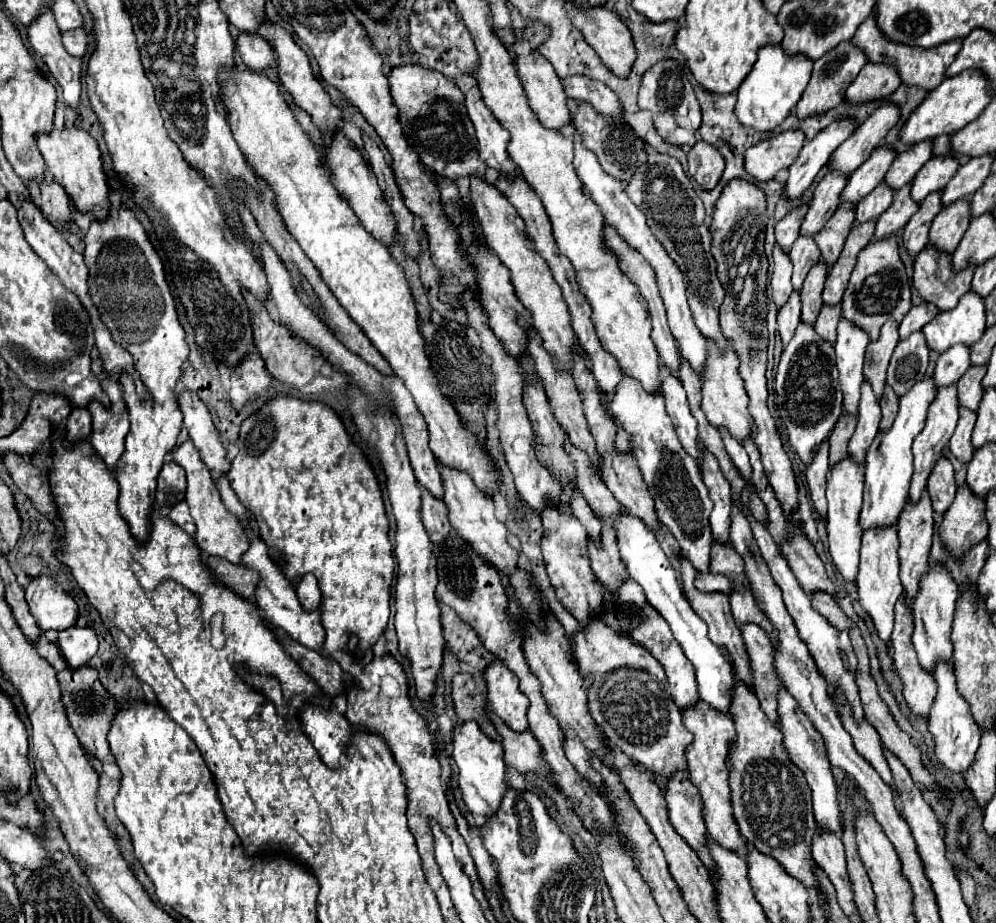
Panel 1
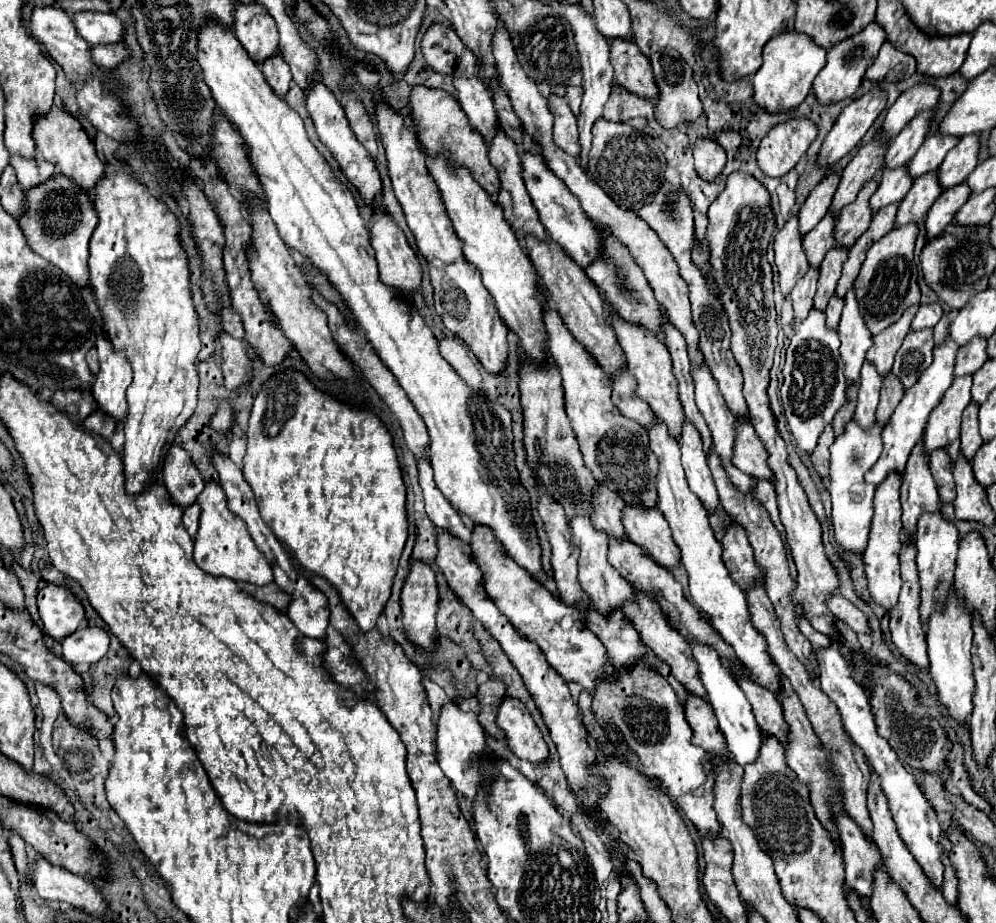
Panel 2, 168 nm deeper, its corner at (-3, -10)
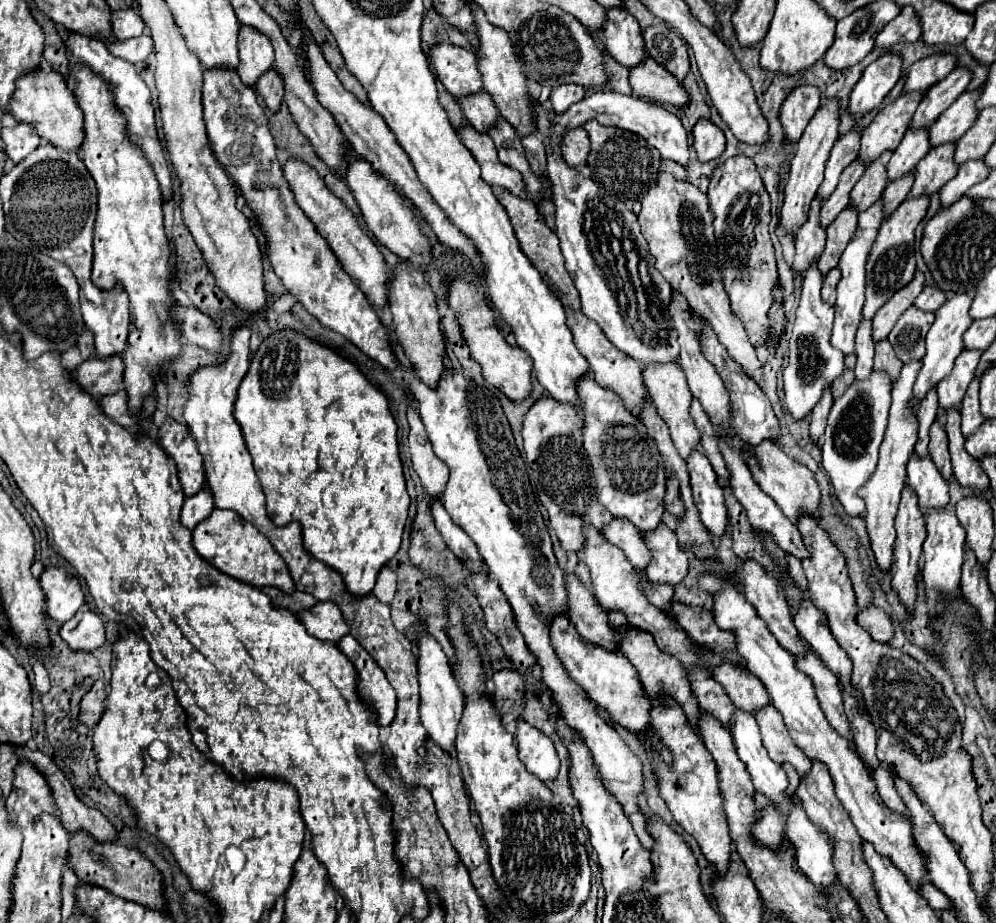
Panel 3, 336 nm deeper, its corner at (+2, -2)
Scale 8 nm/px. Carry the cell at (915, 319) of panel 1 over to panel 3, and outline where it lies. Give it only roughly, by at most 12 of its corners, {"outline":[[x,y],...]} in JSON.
{"outline":[[925,286],[915,306],[935,312],[945,304],[945,294],[937,286]]}

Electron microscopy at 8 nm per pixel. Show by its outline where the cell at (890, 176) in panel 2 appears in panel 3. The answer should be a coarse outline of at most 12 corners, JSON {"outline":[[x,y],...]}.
{"outline":[[909,130],[893,152],[887,174],[909,174],[929,152],[927,130]]}

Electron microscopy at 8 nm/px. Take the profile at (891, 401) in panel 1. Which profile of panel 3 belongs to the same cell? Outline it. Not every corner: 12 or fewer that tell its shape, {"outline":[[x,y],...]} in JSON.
{"outline":[[887,340],[875,344],[875,370],[899,378],[903,364]]}

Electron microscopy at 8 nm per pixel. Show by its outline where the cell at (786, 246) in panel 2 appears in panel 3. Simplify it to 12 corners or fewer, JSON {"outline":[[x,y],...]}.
{"outline":[[823,104],[807,124],[785,184],[779,226],[809,218],[837,140],[839,104]]}

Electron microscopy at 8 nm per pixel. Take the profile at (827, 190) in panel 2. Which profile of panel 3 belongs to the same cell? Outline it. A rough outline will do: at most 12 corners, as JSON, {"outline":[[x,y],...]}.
{"outline":[[859,132],[843,134],[825,164],[825,180],[817,190],[827,200],[843,168],[857,156]]}

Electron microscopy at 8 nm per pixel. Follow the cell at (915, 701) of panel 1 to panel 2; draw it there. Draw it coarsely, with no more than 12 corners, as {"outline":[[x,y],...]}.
{"outline":[[914,540],[900,550],[902,590],[890,610],[896,648],[928,668],[926,636],[918,616]]}

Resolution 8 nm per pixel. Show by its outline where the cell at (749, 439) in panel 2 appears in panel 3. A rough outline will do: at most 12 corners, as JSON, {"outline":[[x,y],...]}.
{"outline":[[777,444],[743,454],[753,480],[789,520],[817,516],[813,474]]}

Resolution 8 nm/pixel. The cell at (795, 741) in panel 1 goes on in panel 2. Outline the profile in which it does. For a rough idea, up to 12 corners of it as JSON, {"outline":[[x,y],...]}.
{"outline":[[848,816],[836,824],[846,884],[870,898],[884,868],[878,846]]}

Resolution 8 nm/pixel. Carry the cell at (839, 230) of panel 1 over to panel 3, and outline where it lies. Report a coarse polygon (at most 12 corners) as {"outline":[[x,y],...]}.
{"outline":[[891,152],[865,168],[849,204],[865,212],[887,186]]}

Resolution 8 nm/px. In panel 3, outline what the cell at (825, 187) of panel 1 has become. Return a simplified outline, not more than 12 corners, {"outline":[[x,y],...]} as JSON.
{"outline":[[901,94],[861,134],[869,166],[897,148],[923,94]]}

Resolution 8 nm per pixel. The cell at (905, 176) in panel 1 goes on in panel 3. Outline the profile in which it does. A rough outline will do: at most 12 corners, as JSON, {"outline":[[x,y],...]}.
{"outline":[[977,90],[961,94],[929,128],[933,148],[971,128]]}

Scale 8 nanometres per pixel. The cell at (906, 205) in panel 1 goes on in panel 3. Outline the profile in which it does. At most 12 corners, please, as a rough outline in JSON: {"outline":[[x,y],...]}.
{"outline":[[955,144],[931,148],[909,192],[931,196],[957,174]]}

